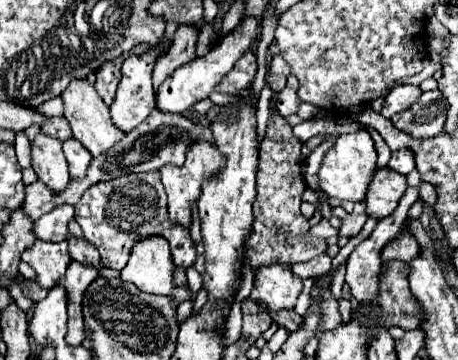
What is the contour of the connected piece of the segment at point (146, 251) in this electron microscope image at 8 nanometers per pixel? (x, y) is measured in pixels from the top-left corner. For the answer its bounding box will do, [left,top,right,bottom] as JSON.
[121,235,193,303]

